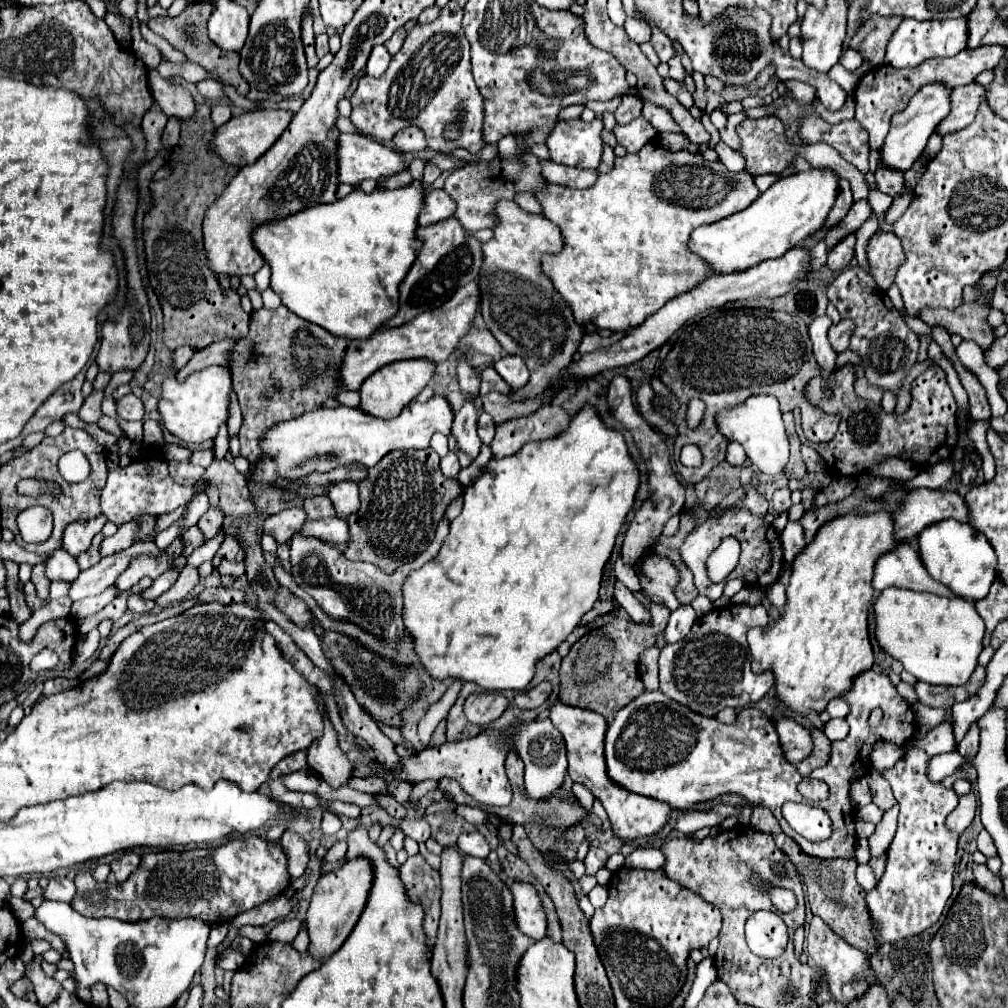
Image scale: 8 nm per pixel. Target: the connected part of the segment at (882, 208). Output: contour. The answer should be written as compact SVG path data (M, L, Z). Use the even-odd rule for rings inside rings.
M872 172L866 174L866 180L868 180L868 184L872 186L872 192L868 194L868 200L870 200L870 204L872 204L872 210L874 210L876 218L878 218L878 230L890 232L892 226L886 224L886 210L888 210L890 204L892 204L892 196L882 196L882 192L878 192L876 182L874 182L874 174L872 174Z

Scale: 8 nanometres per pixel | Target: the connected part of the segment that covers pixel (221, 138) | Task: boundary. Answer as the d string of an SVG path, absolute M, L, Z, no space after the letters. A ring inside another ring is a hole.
M256 110L256 112L244 112L240 116L234 116L226 124L214 130L214 136L212 136L212 146L216 148L214 152L224 162L240 168L246 164L254 164L286 130L290 120L292 120L292 112L288 110Z

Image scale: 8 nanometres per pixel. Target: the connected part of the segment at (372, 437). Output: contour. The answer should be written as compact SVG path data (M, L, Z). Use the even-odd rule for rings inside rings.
M434 396L426 404L414 400L394 420L380 420L360 412L358 408L344 406L304 412L272 426L260 436L262 456L254 464L248 480L256 484L274 484L278 478L298 480L312 472L330 472L336 466L346 466L352 462L370 468L392 450L428 448L434 432L448 436L452 428L452 416L454 412L442 396Z

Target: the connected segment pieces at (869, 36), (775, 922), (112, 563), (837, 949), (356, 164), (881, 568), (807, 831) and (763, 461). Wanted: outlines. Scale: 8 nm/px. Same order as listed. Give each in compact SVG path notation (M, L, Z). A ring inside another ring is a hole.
M876 16L876 20L872 20L872 24L864 24L864 28L860 28L854 38L850 40L850 48L860 52L862 58L866 62L870 62L872 66L880 66L884 64L884 48L886 48L886 40L888 36L892 36L892 32L896 30L896 26L900 24L900 20L888 20L882 16Z
M756 911L746 922L746 942L758 957L779 957L788 944L784 920L772 911Z
M134 542L124 552L116 552L112 556L106 556L96 566L80 572L80 576L72 582L72 586L68 590L68 598L80 600L80 598L96 596L96 594L104 592L108 586L112 586L116 582L116 576L120 572L124 572L124 568L128 568L132 556L140 556L140 554L160 556L160 550L156 548L154 542L138 542L138 544Z
M818 916L812 918L812 922L810 922L808 930L806 930L806 952L808 952L808 956L812 958L812 962L824 970L824 976L826 976L828 986L830 986L830 992L832 992L834 1000L838 1000L838 1002L844 1002L844 996L842 996L842 986L844 986L844 984L856 982L856 980L860 980L860 978L866 980L868 988L866 988L862 994L858 994L854 1000L860 1000L860 998L870 990L870 986L880 984L880 978L878 978L878 974L874 972L874 968L872 968L872 964L870 964L870 958L868 958L864 952L860 952L858 948L852 948L848 942L840 940L840 936L836 936L836 934L828 928L828 924L824 924Z
M340 134L336 156L338 180L344 184L360 184L366 178L378 180L380 176L392 176L404 170L402 154L358 134Z
M896 544L892 550L884 552L874 566L874 578L872 588L876 592L882 592L884 588L908 588L908 590L920 590L920 592L932 592L940 596L954 596L944 588L942 584L936 584L924 564L920 564L920 558L916 550L908 544Z
M788 802L784 804L782 814L786 822L796 830L796 834L808 840L816 842L816 840L824 840L830 836L830 830L832 830L830 818L821 808Z
M750 396L734 408L724 408L716 414L716 428L726 440L736 440L744 446L752 464L770 476L784 472L788 462L788 436L782 422L782 412L774 396Z

